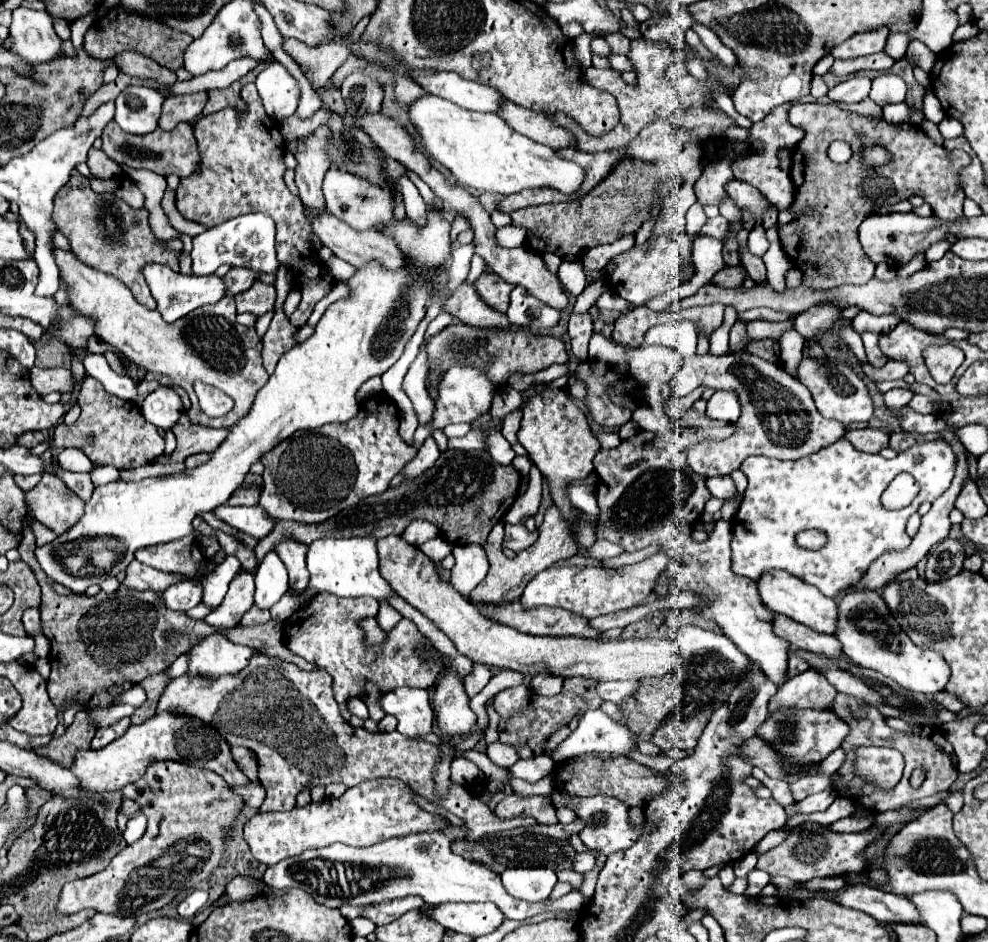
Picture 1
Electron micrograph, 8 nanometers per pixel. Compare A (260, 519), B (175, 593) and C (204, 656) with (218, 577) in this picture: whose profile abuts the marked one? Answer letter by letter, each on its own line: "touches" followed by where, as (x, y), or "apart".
A: apart
B: touches (202, 589)
C: apart

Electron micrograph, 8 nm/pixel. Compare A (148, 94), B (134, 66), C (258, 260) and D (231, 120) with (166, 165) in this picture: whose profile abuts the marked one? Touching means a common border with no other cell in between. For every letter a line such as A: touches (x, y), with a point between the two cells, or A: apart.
A: touches (132, 133)
B: apart
C: apart
D: touches (199, 155)

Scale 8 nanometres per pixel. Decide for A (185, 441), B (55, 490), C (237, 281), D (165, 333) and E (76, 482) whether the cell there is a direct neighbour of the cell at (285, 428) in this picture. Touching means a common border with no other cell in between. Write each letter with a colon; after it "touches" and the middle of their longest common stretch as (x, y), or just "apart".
A: touches (222, 441)
B: touches (76, 523)
C: apart
D: touches (252, 405)
E: touches (91, 496)

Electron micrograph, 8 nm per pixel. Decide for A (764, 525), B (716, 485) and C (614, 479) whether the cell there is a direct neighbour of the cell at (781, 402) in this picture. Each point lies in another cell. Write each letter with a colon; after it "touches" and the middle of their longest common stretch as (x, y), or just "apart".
A: touches (790, 460)
B: touches (717, 475)
C: touches (691, 467)

